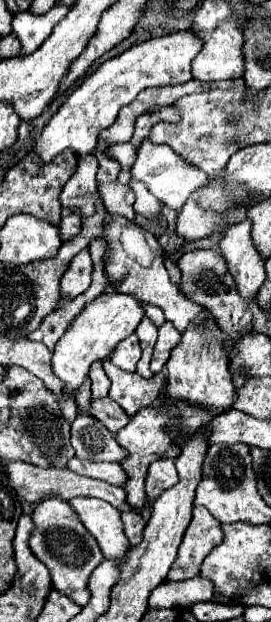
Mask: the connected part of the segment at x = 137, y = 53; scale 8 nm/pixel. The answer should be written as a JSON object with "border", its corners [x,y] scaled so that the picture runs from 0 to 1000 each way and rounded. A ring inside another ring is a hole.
{"border":[[[657,50],[657,53],[627,53],[605,59],[576,59],[576,63],[546,63],[531,69],[487,72],[472,82],[458,82],[435,92],[413,92],[399,98],[384,98],[347,117],[332,117],[251,156],[244,162],[214,172],[214,178],[192,185],[192,191],[162,201],[148,220],[133,223],[133,230],[118,233],[111,246],[140,249],[140,256],[155,256],[155,262],[185,262],[214,246],[229,246],[236,240],[266,240],[273,246],[303,249],[303,246],[339,246],[362,227],[362,214],[391,204],[406,204],[435,185],[435,178],[450,172],[465,172],[472,166],[487,166],[502,159],[502,153],[546,140],[598,140],[598,137],[649,137],[649,133],[679,133],[694,127],[708,127],[701,121],[701,98],[731,88],[745,69],[738,63],[708,53],[708,50]]]}

